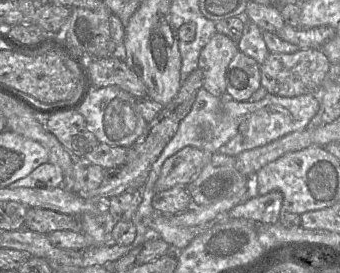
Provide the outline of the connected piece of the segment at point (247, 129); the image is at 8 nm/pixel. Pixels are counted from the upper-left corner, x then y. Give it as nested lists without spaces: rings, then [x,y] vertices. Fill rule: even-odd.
[[[201,87],[190,112],[180,122],[175,135],[153,163],[148,178],[142,187],[142,201],[132,220],[136,227],[136,235],[147,233],[150,229],[150,221],[157,212],[152,205],[152,199],[155,194],[155,183],[167,158],[187,146],[236,157],[243,151],[264,146],[289,133],[305,129],[320,107],[319,96],[316,94],[305,94],[289,98],[268,93],[260,101],[239,102],[231,97],[215,97],[204,87]],[[267,106],[269,106],[268,113],[262,109]],[[256,111],[252,124],[248,124],[252,113]]]

